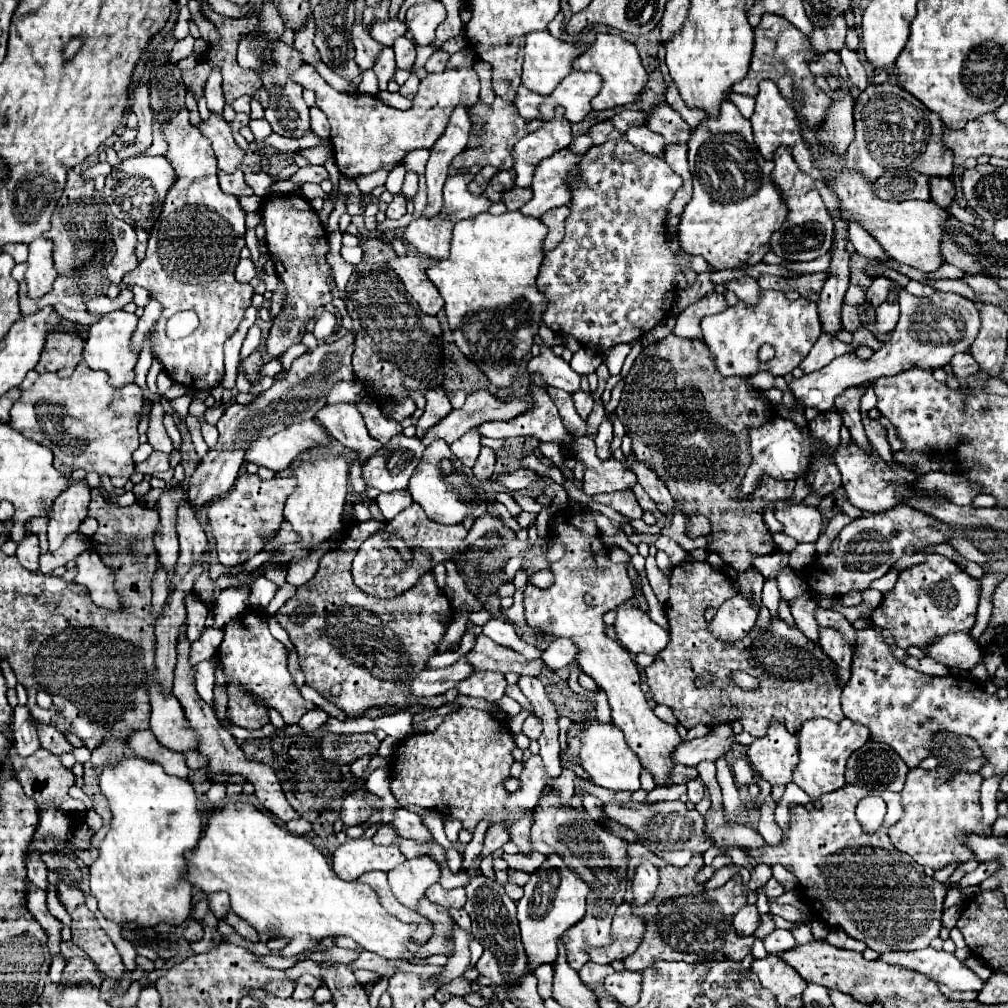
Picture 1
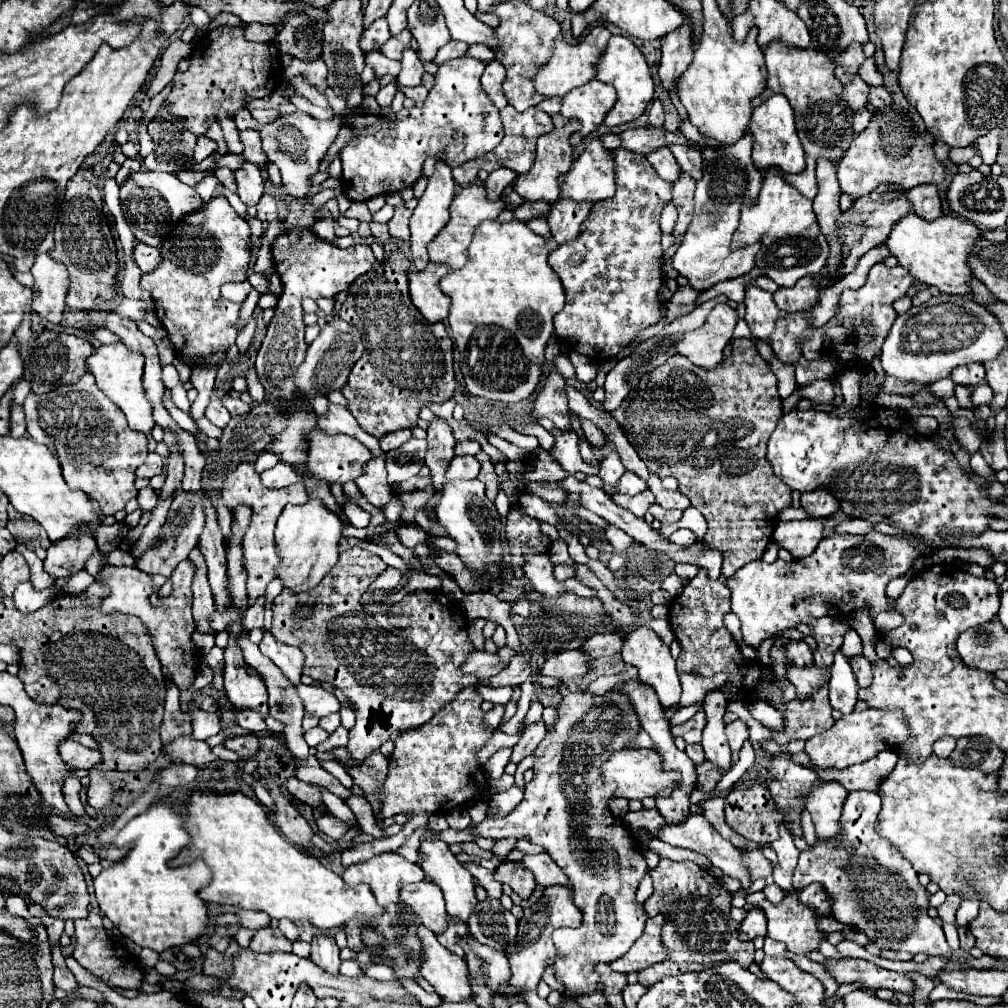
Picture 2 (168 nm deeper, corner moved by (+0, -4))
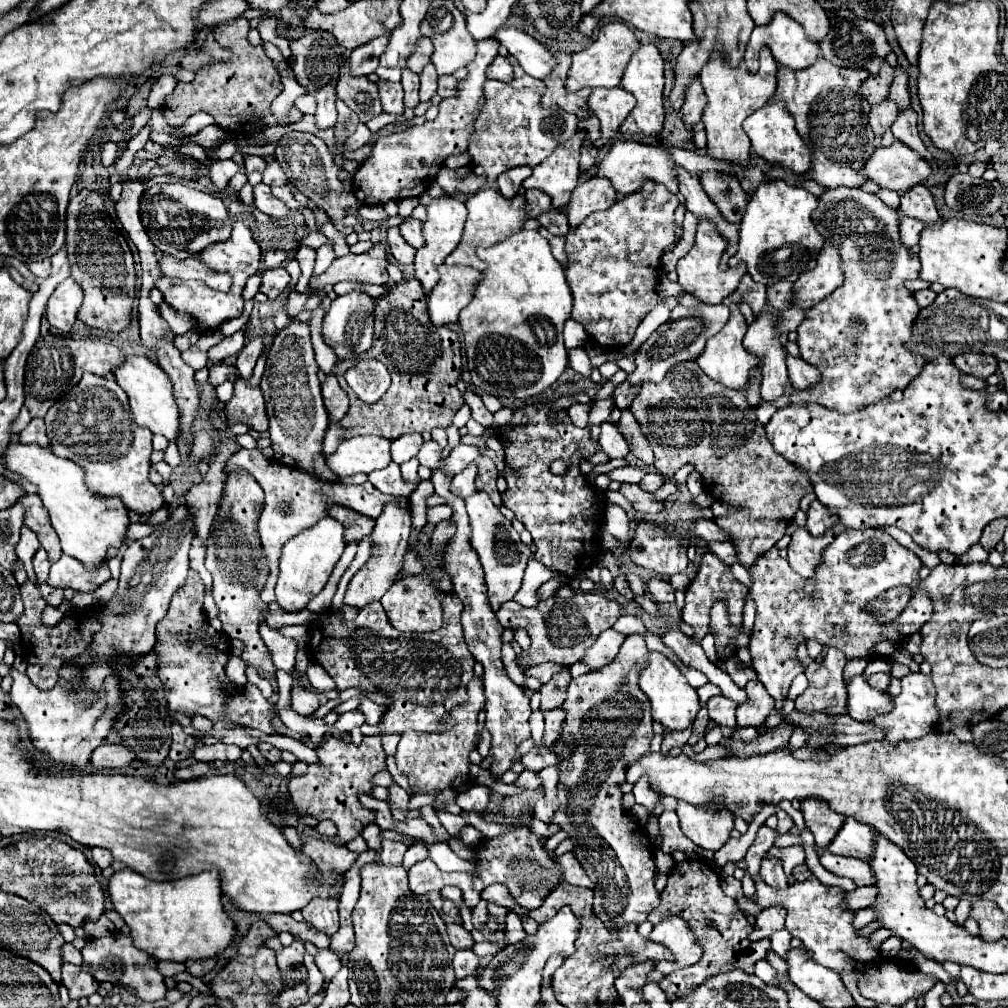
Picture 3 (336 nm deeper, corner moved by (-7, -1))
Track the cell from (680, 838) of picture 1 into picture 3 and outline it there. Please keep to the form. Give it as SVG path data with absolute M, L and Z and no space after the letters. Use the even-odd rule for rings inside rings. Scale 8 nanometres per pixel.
M809 877L805 881L795 881L785 891L777 891L765 885L761 879L755 883L757 889L757 903L761 907L781 905L787 909L787 923L785 929L803 941L803 945L811 951L815 963L829 967L837 973L849 971L857 979L859 993L869 997L877 1003L887 1005L905 1005L909 999L917 999L919 995L927 993L939 979L935 975L925 975L919 969L903 967L899 961L889 959L889 973L885 973L885 965L881 963L881 951L869 945L871 935L859 935L853 927L855 913L847 909L845 891L839 887L827 887L819 883L817 877Z

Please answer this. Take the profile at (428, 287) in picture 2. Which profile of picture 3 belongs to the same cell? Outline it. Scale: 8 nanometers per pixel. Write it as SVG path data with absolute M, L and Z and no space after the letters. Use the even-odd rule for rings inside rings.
M441 265L437 271L441 281L427 295L427 305L431 323L441 327L459 321L459 311L473 299L477 283L483 279L483 275L473 267Z

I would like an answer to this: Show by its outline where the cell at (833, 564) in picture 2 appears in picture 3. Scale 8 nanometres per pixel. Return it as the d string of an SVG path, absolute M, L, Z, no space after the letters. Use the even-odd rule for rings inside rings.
M849 529L837 535L833 545L825 549L823 563L817 567L817 575L813 579L801 579L801 575L797 575L781 557L775 561L759 557L751 567L753 585L749 593L757 605L757 619L749 651L753 669L757 671L757 677L765 685L767 693L773 699L785 699L791 681L805 671L797 651L791 647L791 639L799 645L815 639L825 647L837 647L843 651L847 661L893 655L893 651L901 647L907 637L917 633L933 615L933 601L927 593L917 589L921 581L921 565L921 559L913 551L901 547L881 529ZM899 585L907 585L915 591L905 607L905 615L901 615L897 623L885 627L869 623L869 615L863 611L865 603Z

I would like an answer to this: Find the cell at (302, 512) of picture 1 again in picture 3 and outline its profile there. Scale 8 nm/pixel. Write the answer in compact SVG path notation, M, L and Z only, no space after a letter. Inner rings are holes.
M325 517L321 519L321 523L317 523L317 527L305 529L301 531L301 535L293 537L283 547L283 555L281 555L281 573L279 573L279 581L275 587L279 607L289 613L297 613L305 609L307 603L325 587L343 551L345 551L343 527L333 517Z

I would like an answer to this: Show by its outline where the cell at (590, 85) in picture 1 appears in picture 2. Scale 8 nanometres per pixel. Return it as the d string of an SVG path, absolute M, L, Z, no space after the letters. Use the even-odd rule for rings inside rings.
M600 80L586 82L570 90L570 94L562 98L560 114L564 118L576 118L580 122L580 130L576 130L570 136L572 144L578 144L584 136L588 136L602 124L606 112L614 106L614 98L616 98L614 86L604 84Z

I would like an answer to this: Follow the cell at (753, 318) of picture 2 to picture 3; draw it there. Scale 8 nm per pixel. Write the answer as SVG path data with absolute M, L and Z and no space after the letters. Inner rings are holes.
M761 313L745 335L745 349L759 357L763 369L763 383L761 383L761 397L767 403L777 401L783 395L787 385L787 367L785 359L787 353L779 343L777 327L771 315Z

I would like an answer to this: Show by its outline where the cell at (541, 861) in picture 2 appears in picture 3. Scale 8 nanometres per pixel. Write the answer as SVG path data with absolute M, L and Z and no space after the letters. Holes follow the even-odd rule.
M565 853L565 855L557 857L557 863L563 867L563 873L565 873L565 881L567 883L571 883L571 885L583 885L583 887L593 889L591 879L585 875L581 863L575 859L573 853Z

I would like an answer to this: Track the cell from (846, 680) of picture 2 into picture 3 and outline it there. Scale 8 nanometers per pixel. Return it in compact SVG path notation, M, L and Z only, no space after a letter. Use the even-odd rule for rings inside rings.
M861 675L847 683L849 693L849 715L857 721L869 721L885 715L893 709L893 699L879 689L873 689Z

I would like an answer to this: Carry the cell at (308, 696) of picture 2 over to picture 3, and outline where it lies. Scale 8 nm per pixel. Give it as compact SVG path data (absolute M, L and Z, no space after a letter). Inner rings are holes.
M361 693L359 697L363 699L363 703L361 703L359 711L361 711L361 713L365 713L367 723L369 723L369 725L377 725L377 723L381 723L381 719L383 719L383 715L385 715L387 707L385 707L385 705L377 705L377 703L373 703L371 699L367 699L367 697L365 697L365 693Z

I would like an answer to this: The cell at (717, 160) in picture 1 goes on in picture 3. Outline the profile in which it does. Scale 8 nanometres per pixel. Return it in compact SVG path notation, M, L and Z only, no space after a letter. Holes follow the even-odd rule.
M699 221L697 235L695 235L695 245L677 263L677 277L679 277L677 281L679 281L679 285L683 287L685 293L691 293L701 303L715 305L715 303L721 303L727 295L731 295L737 289L739 279L745 275L745 267L735 267L735 269L721 271L719 269L719 259L721 259L725 247L727 247L727 241L719 235L715 225L711 221Z

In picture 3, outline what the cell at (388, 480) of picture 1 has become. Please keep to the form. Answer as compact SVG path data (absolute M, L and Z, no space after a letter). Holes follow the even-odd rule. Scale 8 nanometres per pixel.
M433 439L431 441L425 441L417 459L421 465L429 467L431 471L435 471L439 465L441 465L441 455L443 455L443 449L439 447L439 443L435 443Z

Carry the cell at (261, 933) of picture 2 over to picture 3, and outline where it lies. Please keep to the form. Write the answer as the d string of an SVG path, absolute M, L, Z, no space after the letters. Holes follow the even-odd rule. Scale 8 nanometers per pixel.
M297 941L293 945L289 945L289 947L283 947L277 953L279 971L291 971L291 969L303 965L303 955L305 955L305 945L301 945Z

